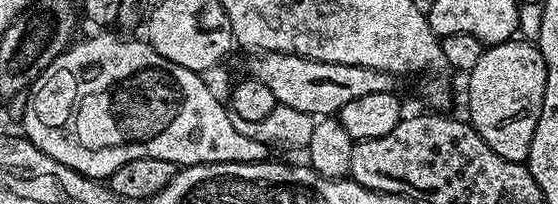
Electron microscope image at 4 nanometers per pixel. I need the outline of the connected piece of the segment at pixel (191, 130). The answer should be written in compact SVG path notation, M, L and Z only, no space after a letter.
M113 32L93 33L97 34L91 35L86 42L80 42L80 40L74 41L69 49L64 50L33 81L33 85L29 87L27 91L27 97L29 99L26 100L25 111L21 114L21 126L25 129L22 130L24 137L28 138L31 144L35 144L35 148L39 148L47 156L59 160L59 164L63 164L67 168L79 172L84 178L94 180L112 179L113 173L119 168L123 168L123 164L127 164L131 160L143 160L144 158L167 160L168 162L172 162L174 167L184 168L187 166L198 166L199 164L215 164L216 162L264 162L270 157L270 147L244 134L240 125L235 121L234 115L227 109L226 103L222 99L221 103L213 95L212 88L201 79L204 77L198 71L179 68L179 64L171 64L171 60L159 56L159 52L155 52L155 48L150 46L148 41L141 40L141 42L136 42L133 38L120 38L117 34L109 34Z

